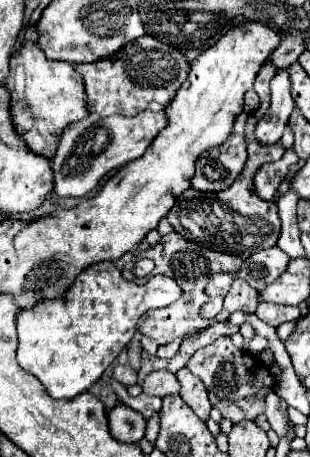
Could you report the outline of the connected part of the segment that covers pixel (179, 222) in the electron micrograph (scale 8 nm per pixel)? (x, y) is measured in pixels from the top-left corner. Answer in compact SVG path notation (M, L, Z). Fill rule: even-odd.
M265 64L257 78L255 78L255 92L261 98L261 106L257 112L253 112L247 118L247 126L245 126L245 140L247 140L247 168L243 170L243 176L239 176L239 180L235 180L235 184L223 192L217 192L213 196L205 196L193 188L189 188L187 192L183 192L183 196L177 198L175 208L171 208L171 212L167 214L169 224L173 226L175 232L179 232L183 238L193 240L197 244L203 244L211 250L223 250L229 254L235 254L239 258L249 258L253 252L263 250L263 248L273 248L277 244L279 232L281 232L281 220L275 208L275 202L265 202L257 196L255 188L253 188L253 176L255 170L259 166L263 166L265 162L275 162L279 160L279 156L283 156L283 148L281 144L273 144L271 148L255 144L255 124L257 124L257 116L263 116L269 108L269 100L271 100L271 92L269 92L269 82L271 82L271 64Z

